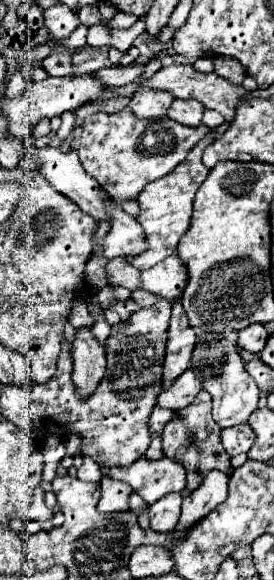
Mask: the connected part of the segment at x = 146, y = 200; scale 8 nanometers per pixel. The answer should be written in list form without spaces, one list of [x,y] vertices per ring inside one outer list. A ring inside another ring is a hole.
[[[209,132],[207,138],[203,138],[203,142],[199,142],[199,146],[195,146],[195,150],[191,150],[191,154],[187,154],[187,158],[175,170],[171,170],[171,174],[167,174],[167,178],[159,178],[159,180],[147,184],[143,188],[143,192],[139,194],[139,198],[137,198],[139,214],[135,218],[145,230],[147,250],[137,254],[137,256],[127,256],[125,258],[137,270],[153,268],[155,264],[159,264],[161,260],[165,260],[167,256],[171,256],[175,252],[175,246],[177,246],[179,238],[185,234],[185,230],[187,230],[187,226],[191,222],[195,192],[197,192],[197,188],[201,186],[201,182],[209,174],[209,168],[203,166],[201,156],[203,156],[203,150],[211,142],[213,142],[213,134]]]

